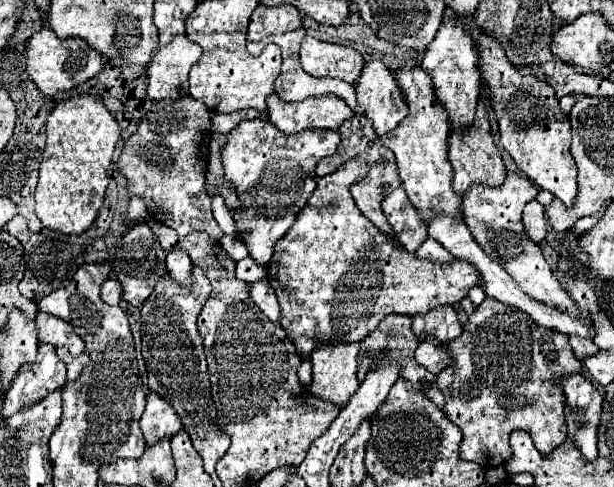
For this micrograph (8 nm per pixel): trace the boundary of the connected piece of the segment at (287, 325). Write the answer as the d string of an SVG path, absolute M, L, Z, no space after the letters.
M355 157L343 163L337 171L325 177L317 177L317 189L313 191L307 207L297 215L297 221L289 233L285 233L285 237L281 237L281 241L275 245L273 261L267 269L267 279L279 299L279 323L295 343L301 359L307 359L317 345L359 343L379 325L383 317L391 313L413 317L443 305L453 305L455 301L467 297L469 289L481 281L477 269L465 261L455 259L451 265L437 265L427 259L417 259L413 253L397 247L393 239L379 233L379 229L361 215L349 191L351 185L357 183L357 179L363 179L367 173L369 165Z

